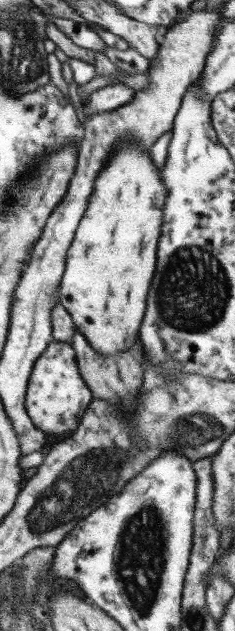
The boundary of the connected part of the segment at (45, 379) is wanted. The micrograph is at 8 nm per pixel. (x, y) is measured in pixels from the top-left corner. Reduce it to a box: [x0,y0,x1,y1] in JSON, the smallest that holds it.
[25,341,93,434]

